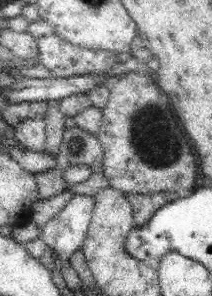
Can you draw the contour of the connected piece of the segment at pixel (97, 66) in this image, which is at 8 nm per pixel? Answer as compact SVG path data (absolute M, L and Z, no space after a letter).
M56 35L36 38L37 58L53 77L71 78L113 70L116 54L103 50L86 50L74 46Z

